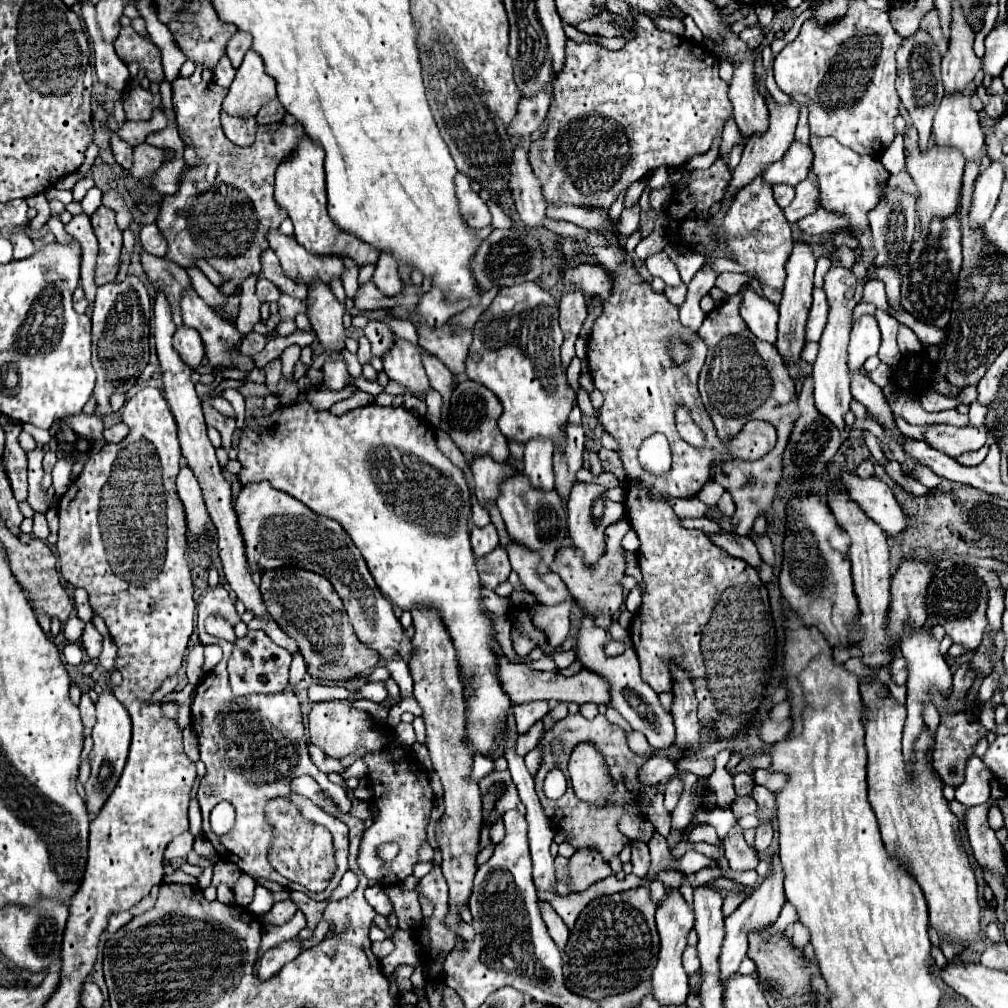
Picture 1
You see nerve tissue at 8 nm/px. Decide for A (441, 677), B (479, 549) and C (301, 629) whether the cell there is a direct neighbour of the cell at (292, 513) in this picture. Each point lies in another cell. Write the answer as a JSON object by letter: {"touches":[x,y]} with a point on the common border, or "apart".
{"A":{"touches":[411,650]},"B":"apart","C":{"touches":[337,595]}}

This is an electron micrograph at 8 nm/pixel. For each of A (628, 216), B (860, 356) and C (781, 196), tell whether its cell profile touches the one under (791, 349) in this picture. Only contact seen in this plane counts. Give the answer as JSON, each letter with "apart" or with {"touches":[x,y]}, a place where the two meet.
{"A":"apart","B":"apart","C":"apart"}

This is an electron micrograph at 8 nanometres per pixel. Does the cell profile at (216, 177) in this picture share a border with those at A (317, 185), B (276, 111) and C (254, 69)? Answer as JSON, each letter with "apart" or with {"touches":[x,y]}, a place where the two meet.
{"A":{"touches":[275,181]},"B":{"touches":[271,124]},"C":{"touches":[223,98]}}

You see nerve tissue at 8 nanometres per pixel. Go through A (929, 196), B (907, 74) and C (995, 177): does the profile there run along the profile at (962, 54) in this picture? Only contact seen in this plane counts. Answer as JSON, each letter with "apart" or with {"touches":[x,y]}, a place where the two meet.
{"A":"apart","B":{"touches":[941,76]},"C":"apart"}

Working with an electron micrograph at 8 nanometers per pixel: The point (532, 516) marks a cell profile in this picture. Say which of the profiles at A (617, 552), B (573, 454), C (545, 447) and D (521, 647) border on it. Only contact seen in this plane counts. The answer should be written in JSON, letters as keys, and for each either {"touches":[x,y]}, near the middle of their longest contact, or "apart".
{"A":{"touches":[554,557]},"B":{"touches":[559,495]},"C":{"touches":[531,484]},"D":"apart"}

